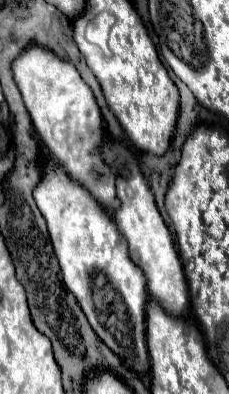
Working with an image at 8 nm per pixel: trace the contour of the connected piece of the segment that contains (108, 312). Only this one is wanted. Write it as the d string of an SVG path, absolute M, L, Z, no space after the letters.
M43 164L43 178L33 196L47 220L51 244L63 272L63 280L81 304L95 334L121 358L121 362L143 376L149 372L149 354L145 344L145 304L147 288L143 270L129 258L127 242L115 222L89 198L77 182L67 178L55 164Z

